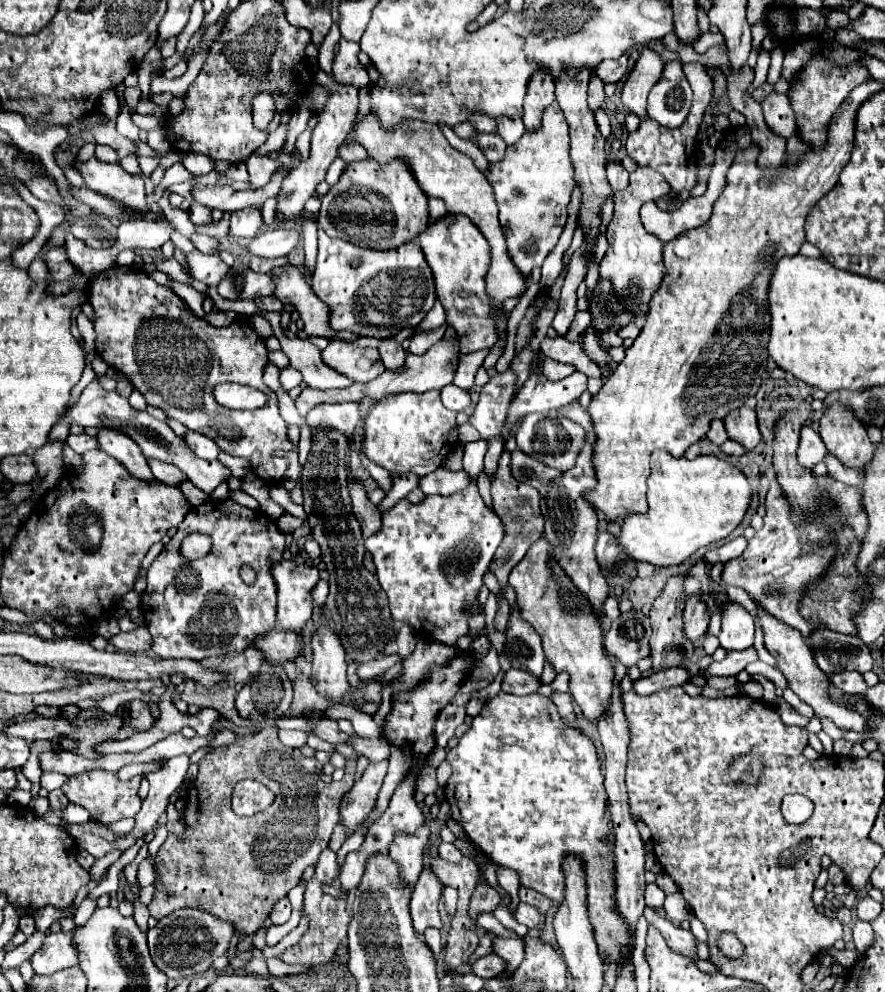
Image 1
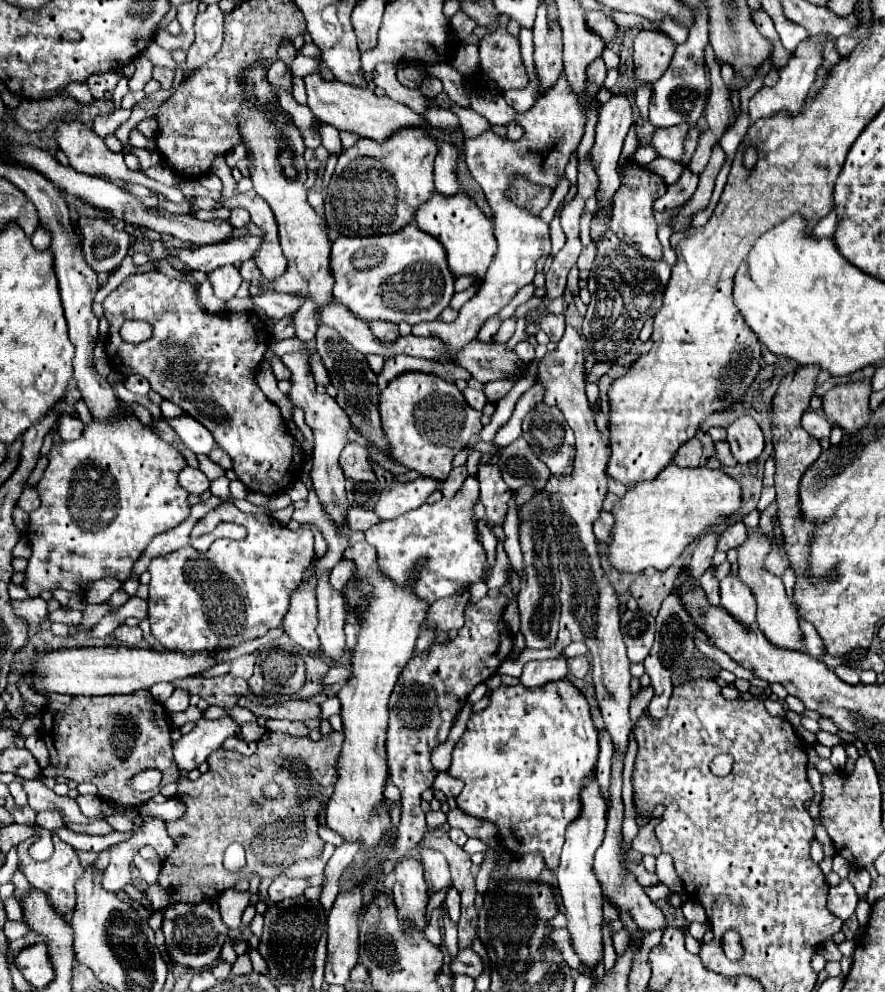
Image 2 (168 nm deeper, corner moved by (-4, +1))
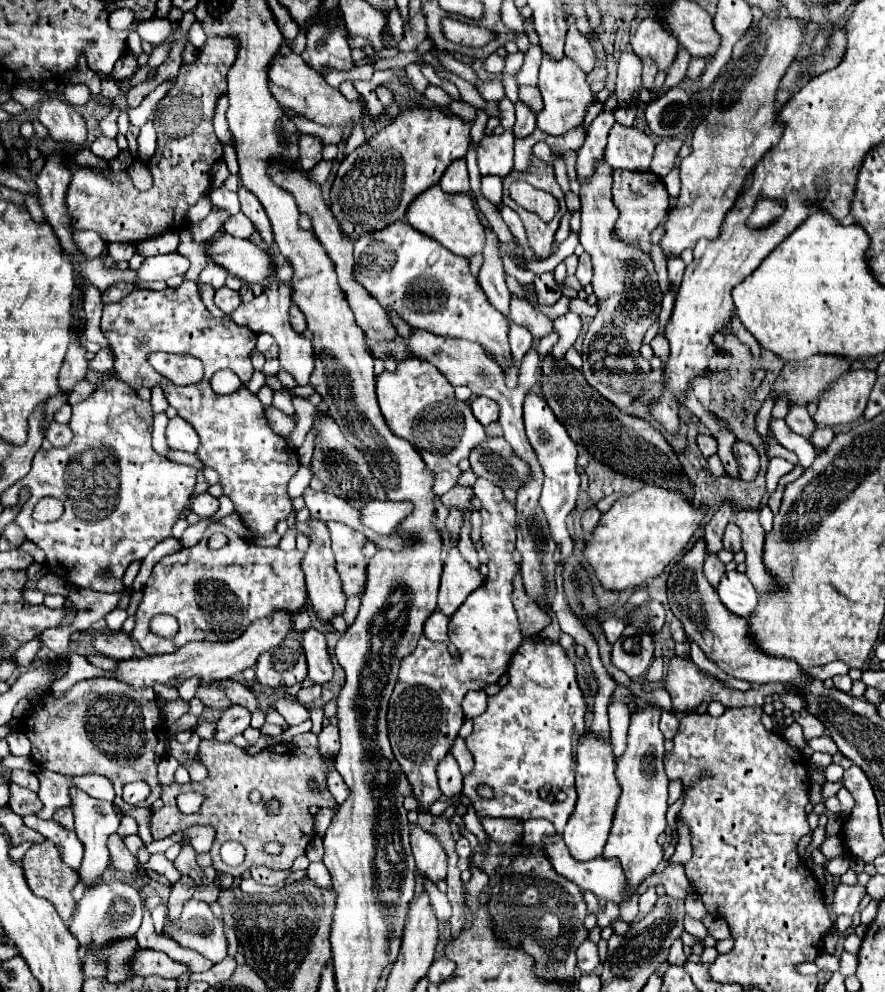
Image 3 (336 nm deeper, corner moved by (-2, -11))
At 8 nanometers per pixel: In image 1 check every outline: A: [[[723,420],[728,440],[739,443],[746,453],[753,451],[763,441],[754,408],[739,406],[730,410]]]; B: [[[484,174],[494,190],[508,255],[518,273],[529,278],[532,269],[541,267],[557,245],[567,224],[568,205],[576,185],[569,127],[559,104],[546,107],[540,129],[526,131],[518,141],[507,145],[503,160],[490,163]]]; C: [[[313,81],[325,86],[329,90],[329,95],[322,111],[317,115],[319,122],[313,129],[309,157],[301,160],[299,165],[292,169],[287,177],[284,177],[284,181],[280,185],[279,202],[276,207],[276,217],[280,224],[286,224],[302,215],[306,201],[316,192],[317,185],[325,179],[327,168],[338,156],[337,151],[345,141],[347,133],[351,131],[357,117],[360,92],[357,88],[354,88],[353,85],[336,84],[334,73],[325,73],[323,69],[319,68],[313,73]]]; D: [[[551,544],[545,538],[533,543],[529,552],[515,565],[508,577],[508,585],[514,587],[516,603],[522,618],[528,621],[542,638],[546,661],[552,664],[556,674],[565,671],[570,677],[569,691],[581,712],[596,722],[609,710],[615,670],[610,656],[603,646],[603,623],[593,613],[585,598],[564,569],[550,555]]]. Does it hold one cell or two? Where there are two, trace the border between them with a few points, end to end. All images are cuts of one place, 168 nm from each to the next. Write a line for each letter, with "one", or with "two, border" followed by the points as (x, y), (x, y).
A: one
B: one
C: one
D: one

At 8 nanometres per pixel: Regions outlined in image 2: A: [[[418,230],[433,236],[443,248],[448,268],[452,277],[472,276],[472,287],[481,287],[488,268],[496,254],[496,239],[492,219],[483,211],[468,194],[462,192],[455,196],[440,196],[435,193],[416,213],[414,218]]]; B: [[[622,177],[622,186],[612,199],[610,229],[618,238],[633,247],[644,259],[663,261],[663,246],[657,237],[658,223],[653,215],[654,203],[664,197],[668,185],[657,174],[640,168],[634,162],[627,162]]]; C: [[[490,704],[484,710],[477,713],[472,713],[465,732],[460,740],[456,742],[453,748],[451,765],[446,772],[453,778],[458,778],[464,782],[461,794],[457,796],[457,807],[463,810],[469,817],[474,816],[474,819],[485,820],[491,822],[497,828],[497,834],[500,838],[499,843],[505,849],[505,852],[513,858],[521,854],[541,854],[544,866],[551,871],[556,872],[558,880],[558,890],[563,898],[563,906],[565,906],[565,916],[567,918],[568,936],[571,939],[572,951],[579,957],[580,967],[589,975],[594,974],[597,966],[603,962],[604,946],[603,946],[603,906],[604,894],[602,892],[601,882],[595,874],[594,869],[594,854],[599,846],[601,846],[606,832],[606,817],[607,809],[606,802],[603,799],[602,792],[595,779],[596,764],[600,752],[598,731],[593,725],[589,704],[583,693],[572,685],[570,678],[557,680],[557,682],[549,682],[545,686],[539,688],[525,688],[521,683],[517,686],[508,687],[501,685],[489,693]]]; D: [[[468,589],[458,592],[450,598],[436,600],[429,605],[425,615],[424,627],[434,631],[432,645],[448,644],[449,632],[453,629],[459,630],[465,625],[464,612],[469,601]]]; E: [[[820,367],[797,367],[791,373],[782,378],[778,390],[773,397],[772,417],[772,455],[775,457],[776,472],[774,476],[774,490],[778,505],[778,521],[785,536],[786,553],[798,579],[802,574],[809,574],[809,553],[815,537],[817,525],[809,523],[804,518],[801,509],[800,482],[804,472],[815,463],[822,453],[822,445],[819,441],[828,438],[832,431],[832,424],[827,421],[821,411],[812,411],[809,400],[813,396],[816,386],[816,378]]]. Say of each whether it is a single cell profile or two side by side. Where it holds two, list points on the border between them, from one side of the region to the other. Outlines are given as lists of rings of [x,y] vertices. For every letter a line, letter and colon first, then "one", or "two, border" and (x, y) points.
A: one
B: one
C: two, border (594, 778), (589, 778), (583, 784), (580, 796), (581, 814), (565, 831), (555, 871)
D: one
E: two, border (810, 409), (801, 417), (800, 424), (818, 441)

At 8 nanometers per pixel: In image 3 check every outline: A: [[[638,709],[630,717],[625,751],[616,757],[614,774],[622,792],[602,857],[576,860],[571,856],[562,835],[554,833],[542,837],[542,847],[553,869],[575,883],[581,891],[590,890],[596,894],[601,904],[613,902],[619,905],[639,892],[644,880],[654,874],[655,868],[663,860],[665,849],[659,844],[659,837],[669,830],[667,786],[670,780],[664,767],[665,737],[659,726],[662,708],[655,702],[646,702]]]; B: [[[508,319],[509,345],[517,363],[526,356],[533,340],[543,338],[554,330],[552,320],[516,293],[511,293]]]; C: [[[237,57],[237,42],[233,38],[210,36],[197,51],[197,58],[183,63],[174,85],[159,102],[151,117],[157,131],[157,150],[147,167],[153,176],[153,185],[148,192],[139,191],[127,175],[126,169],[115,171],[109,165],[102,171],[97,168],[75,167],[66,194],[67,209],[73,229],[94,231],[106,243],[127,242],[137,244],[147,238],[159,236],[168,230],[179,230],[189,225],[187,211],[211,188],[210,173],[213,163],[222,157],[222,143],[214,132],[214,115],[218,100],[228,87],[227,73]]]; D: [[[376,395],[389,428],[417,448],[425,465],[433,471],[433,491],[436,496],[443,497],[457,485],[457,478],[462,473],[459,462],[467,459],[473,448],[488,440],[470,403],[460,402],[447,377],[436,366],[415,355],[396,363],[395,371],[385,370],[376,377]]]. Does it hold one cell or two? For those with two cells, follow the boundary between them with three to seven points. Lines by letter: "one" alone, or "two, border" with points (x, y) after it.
A: two, border (602, 857), (614, 858), (620, 864), (625, 878), (621, 893), (624, 898)
B: two, border (509, 321), (523, 326), (534, 339)
C: one
D: one

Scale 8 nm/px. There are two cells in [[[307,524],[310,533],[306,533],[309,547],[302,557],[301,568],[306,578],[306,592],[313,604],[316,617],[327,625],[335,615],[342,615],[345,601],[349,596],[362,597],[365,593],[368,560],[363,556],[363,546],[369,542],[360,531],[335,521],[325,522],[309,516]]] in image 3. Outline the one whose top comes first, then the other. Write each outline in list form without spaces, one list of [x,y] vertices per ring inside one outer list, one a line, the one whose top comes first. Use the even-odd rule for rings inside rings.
[[[312,515],[308,519],[306,523],[310,528],[310,533],[306,533],[306,536],[309,538],[309,547],[306,553],[304,553],[304,557],[302,557],[301,568],[306,578],[308,599],[313,604],[316,617],[330,625],[335,615],[344,613],[347,596],[342,591],[341,580],[337,573],[328,524]]]
[[[335,521],[326,522],[332,540],[342,591],[345,596],[362,597],[365,593],[368,560],[363,556],[363,546],[369,542],[360,531]]]

